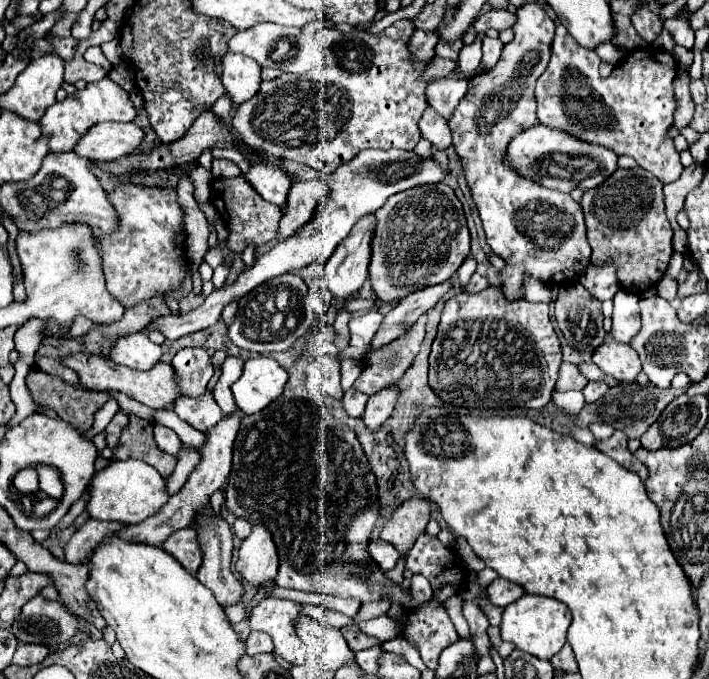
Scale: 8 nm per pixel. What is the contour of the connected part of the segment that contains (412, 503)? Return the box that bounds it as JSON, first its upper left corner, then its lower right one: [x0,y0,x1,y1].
[379,497,431,557]

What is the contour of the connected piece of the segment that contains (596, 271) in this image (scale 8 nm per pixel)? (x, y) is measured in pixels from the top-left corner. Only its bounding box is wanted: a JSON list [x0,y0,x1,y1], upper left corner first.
[579,265,621,301]

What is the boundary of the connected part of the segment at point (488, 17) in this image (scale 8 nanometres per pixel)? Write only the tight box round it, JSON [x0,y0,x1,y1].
[473,9,517,33]

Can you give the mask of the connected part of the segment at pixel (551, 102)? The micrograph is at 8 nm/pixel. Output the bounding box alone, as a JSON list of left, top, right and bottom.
[537,27,683,183]

